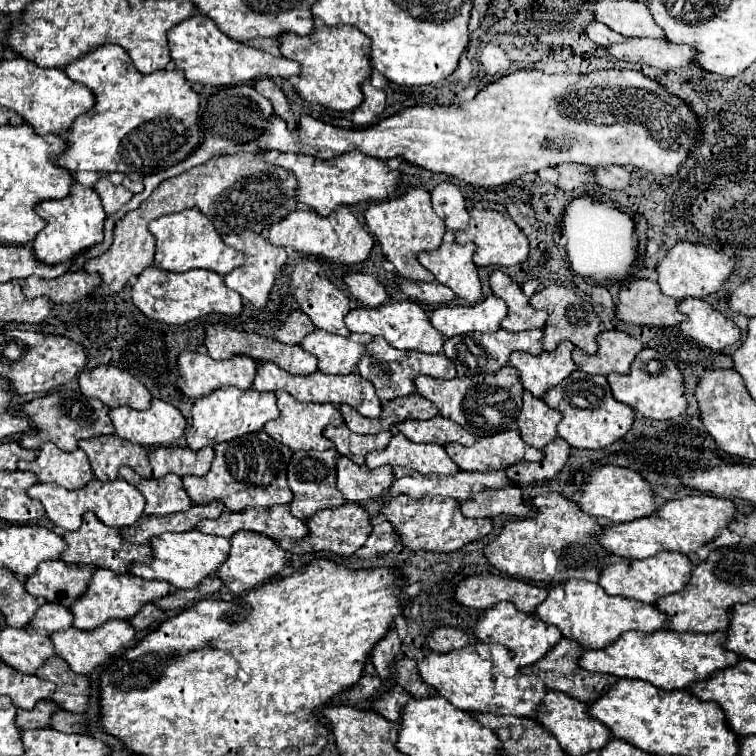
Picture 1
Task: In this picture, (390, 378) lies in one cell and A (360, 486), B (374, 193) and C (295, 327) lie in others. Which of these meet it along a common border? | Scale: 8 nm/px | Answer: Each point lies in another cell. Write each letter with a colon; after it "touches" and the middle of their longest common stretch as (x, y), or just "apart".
A: apart
B: apart
C: apart

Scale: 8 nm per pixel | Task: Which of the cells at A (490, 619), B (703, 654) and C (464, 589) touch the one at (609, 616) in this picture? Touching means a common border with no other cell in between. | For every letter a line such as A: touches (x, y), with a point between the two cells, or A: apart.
A: touches (549, 623)
B: touches (624, 633)
C: touches (542, 602)

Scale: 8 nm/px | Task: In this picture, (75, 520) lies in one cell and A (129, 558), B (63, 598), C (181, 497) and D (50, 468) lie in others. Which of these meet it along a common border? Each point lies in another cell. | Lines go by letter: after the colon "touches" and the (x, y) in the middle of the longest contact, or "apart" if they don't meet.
A: touches (98, 519)
B: apart
C: touches (136, 489)
D: touches (65, 487)

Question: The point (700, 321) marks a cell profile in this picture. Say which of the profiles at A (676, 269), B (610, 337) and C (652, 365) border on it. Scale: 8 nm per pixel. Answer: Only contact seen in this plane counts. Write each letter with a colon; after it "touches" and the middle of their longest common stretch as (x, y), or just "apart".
A: touches (692, 297)
B: apart
C: apart

